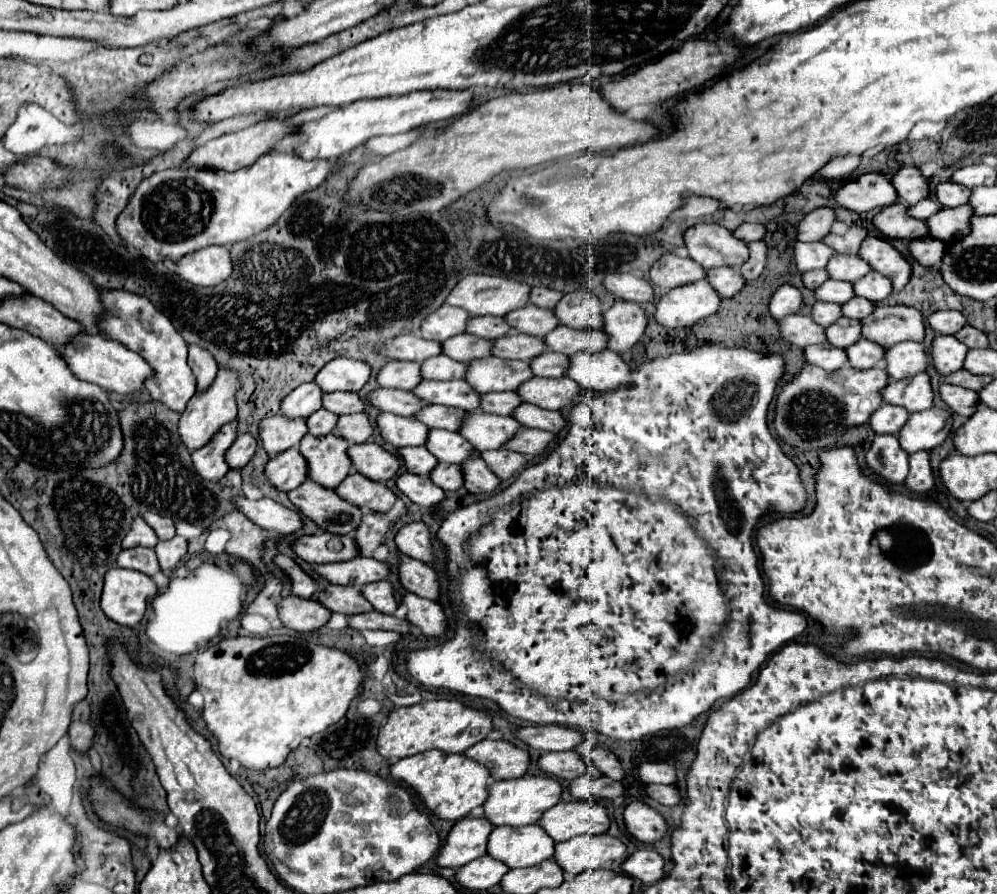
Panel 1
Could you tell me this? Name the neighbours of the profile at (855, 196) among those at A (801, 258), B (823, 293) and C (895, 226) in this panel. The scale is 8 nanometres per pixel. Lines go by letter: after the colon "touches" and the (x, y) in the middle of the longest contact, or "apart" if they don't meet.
A: apart
B: apart
C: touches (887, 205)

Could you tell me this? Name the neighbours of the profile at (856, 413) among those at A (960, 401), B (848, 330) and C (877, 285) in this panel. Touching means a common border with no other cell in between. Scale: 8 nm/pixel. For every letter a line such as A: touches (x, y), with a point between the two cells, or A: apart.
A: apart
B: apart
C: apart

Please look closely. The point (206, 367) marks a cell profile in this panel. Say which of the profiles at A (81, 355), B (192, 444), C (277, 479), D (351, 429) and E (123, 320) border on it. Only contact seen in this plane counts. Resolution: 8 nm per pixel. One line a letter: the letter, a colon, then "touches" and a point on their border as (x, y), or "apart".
A: apart
B: touches (210, 384)
C: apart
D: apart
E: touches (191, 369)

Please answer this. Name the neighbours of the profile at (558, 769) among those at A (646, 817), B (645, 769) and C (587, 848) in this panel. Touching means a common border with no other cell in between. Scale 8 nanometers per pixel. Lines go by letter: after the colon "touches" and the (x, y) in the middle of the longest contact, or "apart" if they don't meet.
A: apart
B: apart
C: apart

